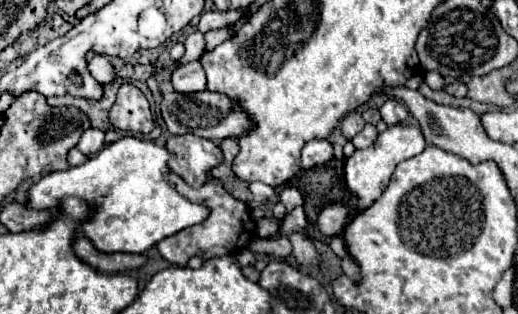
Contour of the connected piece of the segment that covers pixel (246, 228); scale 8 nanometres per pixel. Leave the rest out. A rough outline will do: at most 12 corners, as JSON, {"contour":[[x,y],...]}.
{"contour":[[168,176],[190,202],[204,204],[204,222],[156,244],[172,264],[228,256],[254,238],[244,202],[220,180],[192,188]]}

